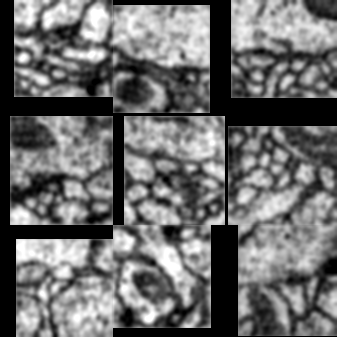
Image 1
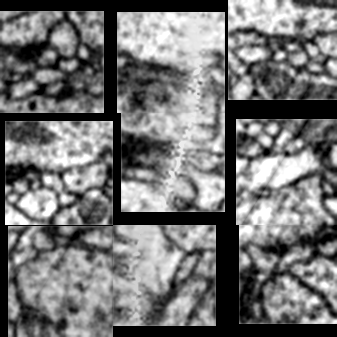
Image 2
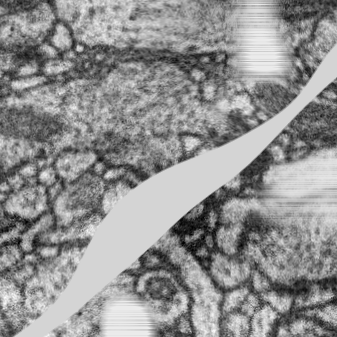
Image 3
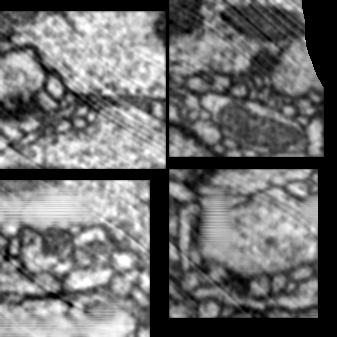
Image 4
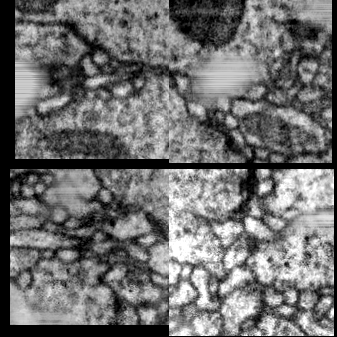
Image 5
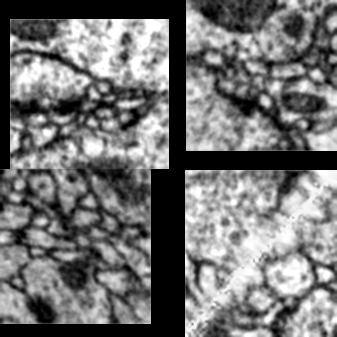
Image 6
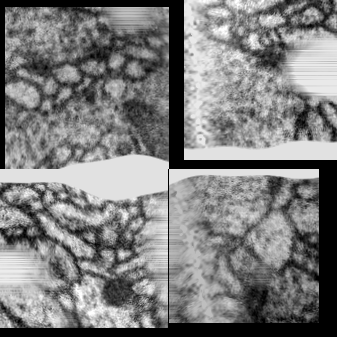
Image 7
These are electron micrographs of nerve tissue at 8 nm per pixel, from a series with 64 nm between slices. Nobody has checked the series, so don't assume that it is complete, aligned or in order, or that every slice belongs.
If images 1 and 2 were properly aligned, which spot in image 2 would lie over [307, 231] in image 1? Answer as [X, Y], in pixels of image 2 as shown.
[283, 218]

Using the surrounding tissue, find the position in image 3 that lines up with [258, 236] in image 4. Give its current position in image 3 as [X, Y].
[315, 246]

